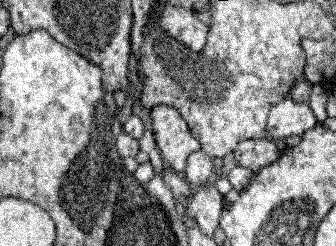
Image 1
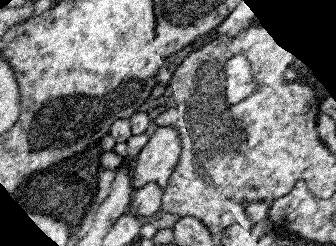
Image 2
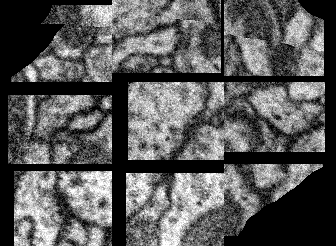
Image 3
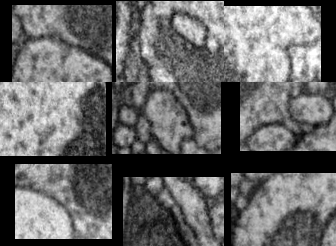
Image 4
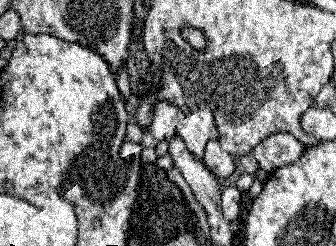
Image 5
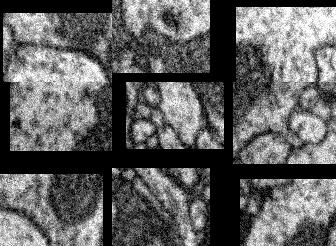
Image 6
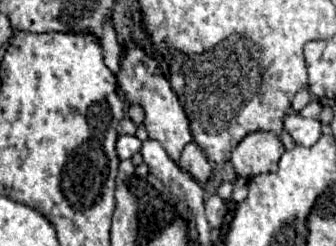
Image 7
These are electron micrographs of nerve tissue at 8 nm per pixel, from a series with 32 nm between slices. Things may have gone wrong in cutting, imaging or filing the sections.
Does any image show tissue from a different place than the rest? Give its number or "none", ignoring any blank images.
3

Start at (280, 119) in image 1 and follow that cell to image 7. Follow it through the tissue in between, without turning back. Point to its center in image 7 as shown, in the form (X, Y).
(306, 132)

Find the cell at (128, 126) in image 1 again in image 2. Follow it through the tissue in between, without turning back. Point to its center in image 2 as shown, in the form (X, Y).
(139, 122)

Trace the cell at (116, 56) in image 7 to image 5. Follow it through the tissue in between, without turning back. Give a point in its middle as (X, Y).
(123, 79)

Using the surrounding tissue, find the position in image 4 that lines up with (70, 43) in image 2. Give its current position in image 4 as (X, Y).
(21, 124)

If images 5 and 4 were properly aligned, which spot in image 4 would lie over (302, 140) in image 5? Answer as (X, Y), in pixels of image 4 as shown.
(295, 128)

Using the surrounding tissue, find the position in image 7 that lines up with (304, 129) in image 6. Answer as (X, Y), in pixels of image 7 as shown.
(296, 130)

